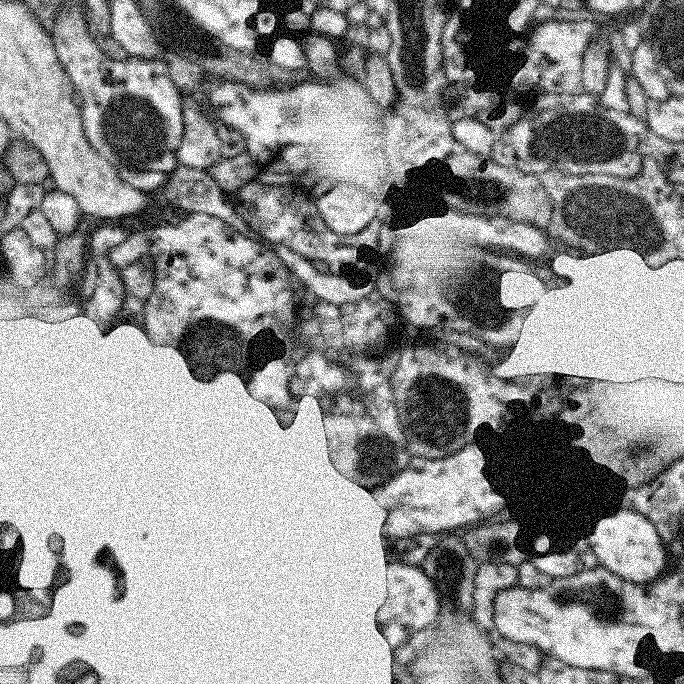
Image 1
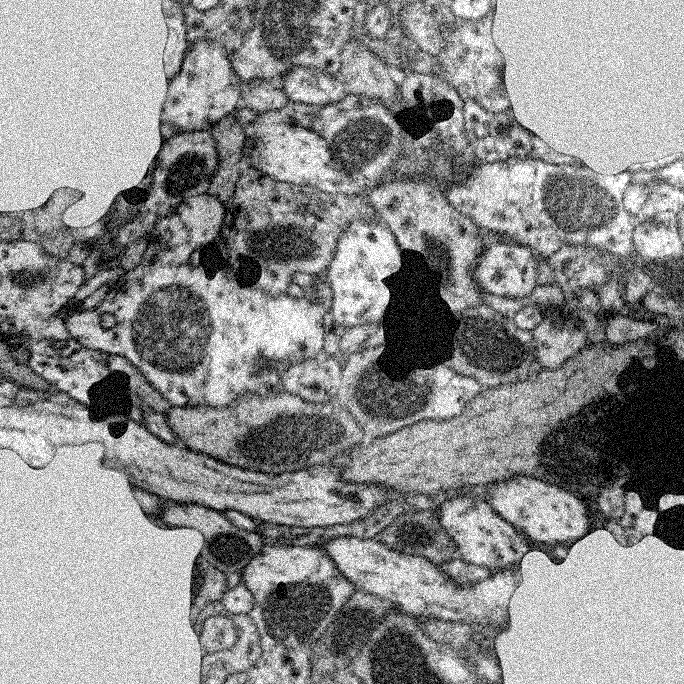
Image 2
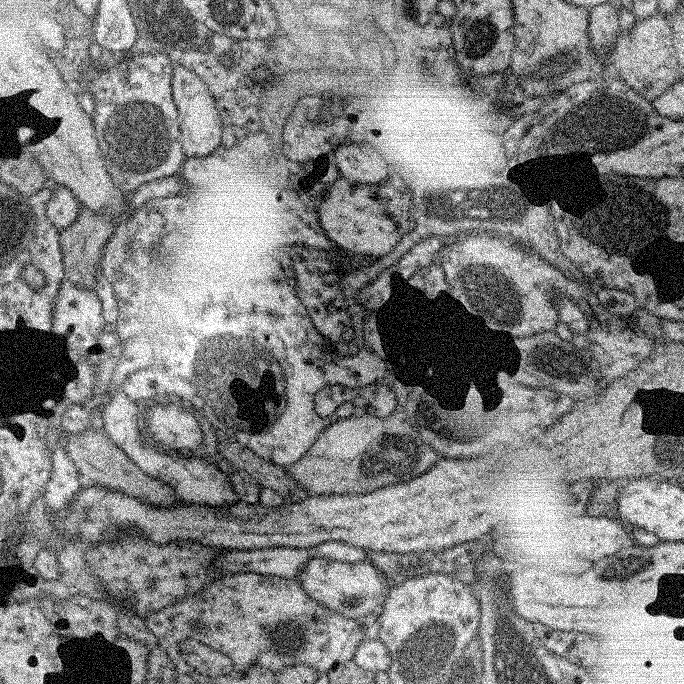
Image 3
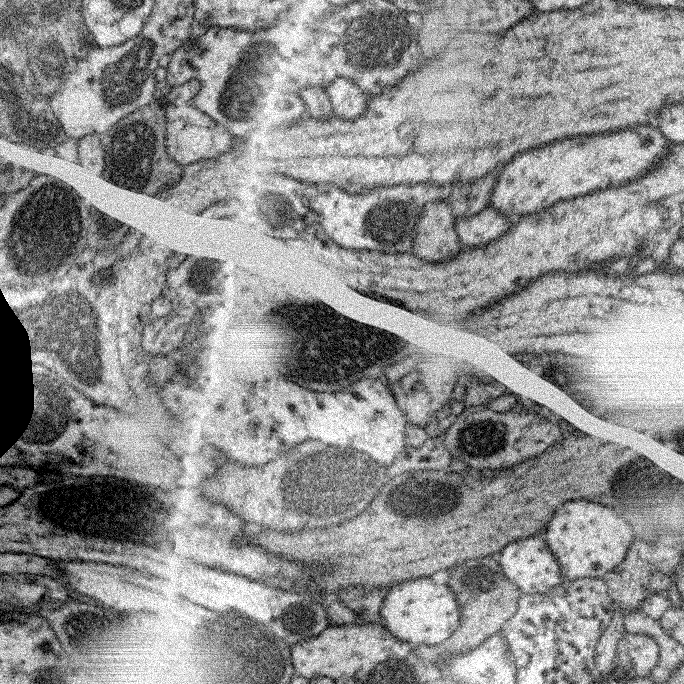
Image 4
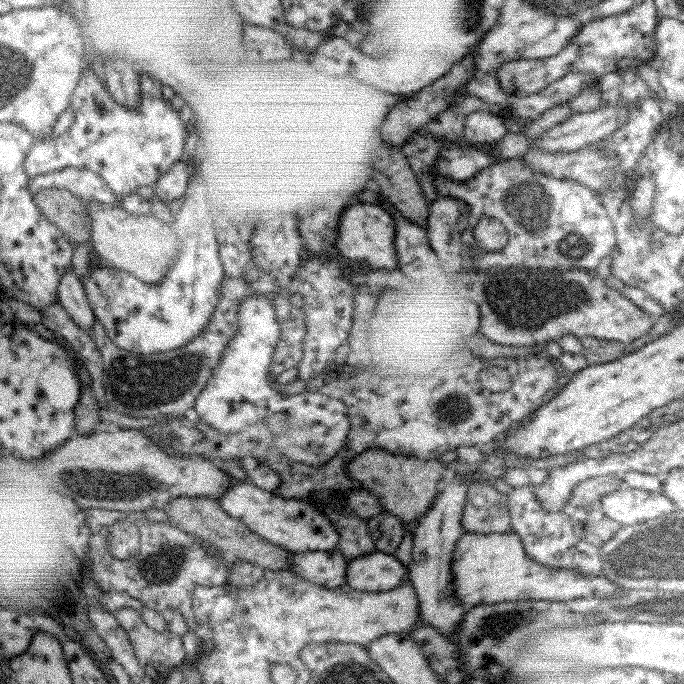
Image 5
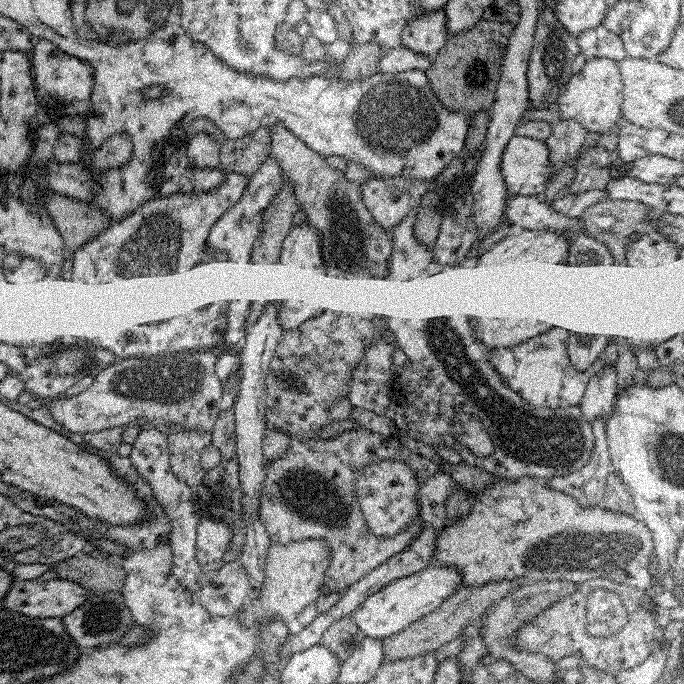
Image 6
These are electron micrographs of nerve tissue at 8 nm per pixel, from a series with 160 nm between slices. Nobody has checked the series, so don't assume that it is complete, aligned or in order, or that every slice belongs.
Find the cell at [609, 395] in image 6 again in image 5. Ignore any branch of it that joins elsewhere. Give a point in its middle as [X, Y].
[72, 294]

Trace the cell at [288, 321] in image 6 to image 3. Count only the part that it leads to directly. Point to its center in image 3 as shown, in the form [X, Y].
[364, 219]

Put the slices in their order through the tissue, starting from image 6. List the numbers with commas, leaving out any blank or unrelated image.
6, 5, 1, 3, 2, 4

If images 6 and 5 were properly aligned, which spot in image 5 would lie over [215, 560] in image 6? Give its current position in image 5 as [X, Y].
[493, 470]

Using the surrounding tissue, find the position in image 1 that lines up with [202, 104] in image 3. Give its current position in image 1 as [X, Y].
[200, 106]

